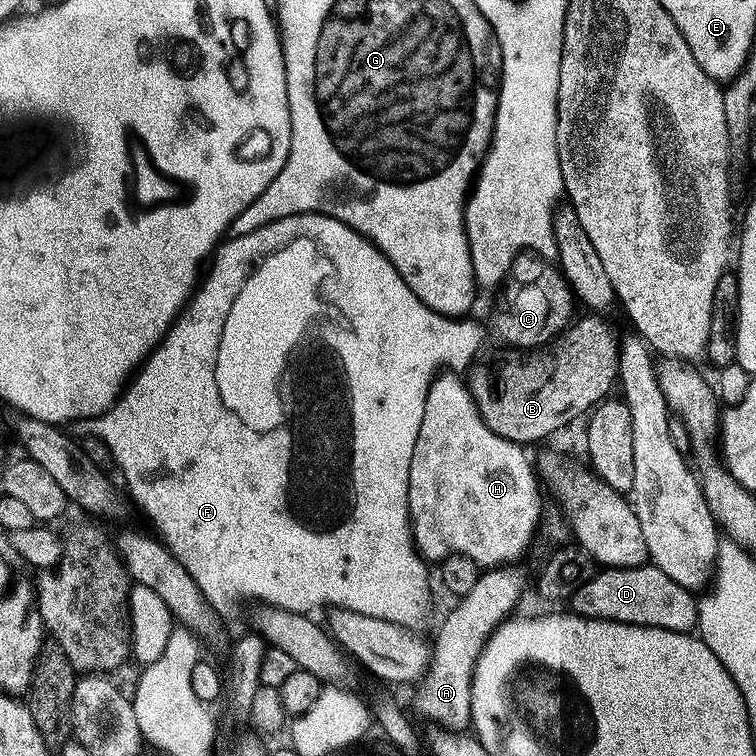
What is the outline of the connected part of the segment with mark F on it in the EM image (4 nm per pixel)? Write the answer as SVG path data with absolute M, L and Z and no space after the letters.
M320 213L290 215L281 220L270 222L250 234L242 234L241 236L225 239L215 249L214 259L211 264L212 269L209 270L208 277L206 277L206 272L202 283L193 291L186 307L173 320L170 327L168 327L168 332L161 338L160 343L153 348L147 360L136 369L124 391L116 397L115 402L109 406L106 412L102 413L101 416L95 417L94 425L96 424L96 427L94 427L94 433L102 442L106 442L106 446L112 455L113 465L117 469L120 467L121 474L128 479L128 492L136 499L137 506L152 519L153 526L157 528L155 531L162 537L163 543L168 545L169 552L174 558L178 558L178 562L182 562L182 566L186 566L186 570L194 578L194 582L198 584L204 597L207 598L209 604L221 617L231 614L232 596L236 600L260 600L256 602L264 606L285 608L291 612L295 612L301 606L304 606L300 604L306 603L307 600L325 600L325 605L328 606L340 605L343 608L357 611L359 614L369 615L370 618L385 619L386 622L397 623L400 627L420 630L420 627L424 624L424 616L416 609L415 600L428 600L431 598L432 592L428 589L429 565L424 557L416 551L416 542L412 538L412 525L408 518L410 459L413 458L414 443L417 442L418 430L421 429L428 387L440 370L438 368L446 366L448 368L445 369L453 373L465 373L473 365L474 361L472 360L479 352L486 338L485 328L478 321L472 320L473 317L470 316L442 316L430 310L406 286L405 280L398 274L393 264L368 239L358 234L352 227L338 222L332 216L324 216Z

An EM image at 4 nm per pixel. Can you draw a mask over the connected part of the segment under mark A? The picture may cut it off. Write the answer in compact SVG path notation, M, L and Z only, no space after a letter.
M492 566L481 571L474 590L453 603L456 605L452 613L441 622L436 632L436 644L431 645L428 669L414 689L417 710L441 729L458 732L472 723L470 690L476 659L493 630L517 611L516 603L524 592L524 572L516 567L520 566Z

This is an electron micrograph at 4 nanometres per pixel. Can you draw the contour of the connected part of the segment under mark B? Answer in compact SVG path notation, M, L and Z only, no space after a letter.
M584 314L580 321L577 319L551 345L552 352L536 350L531 354L512 354L501 364L493 368L471 369L466 383L472 391L474 402L480 411L480 417L502 438L521 446L529 446L535 440L544 440L547 436L555 434L559 428L564 428L575 416L587 417L592 409L609 395L608 392L617 383L620 374L620 341L621 337L604 321L600 314Z

